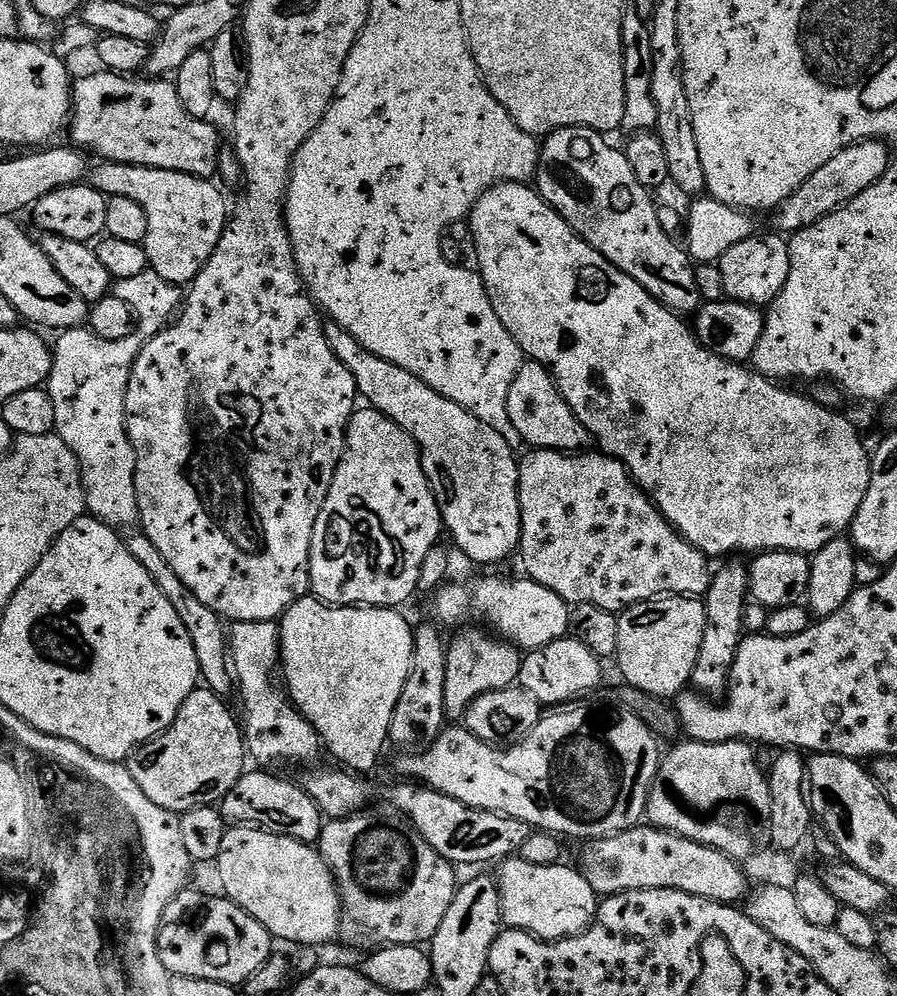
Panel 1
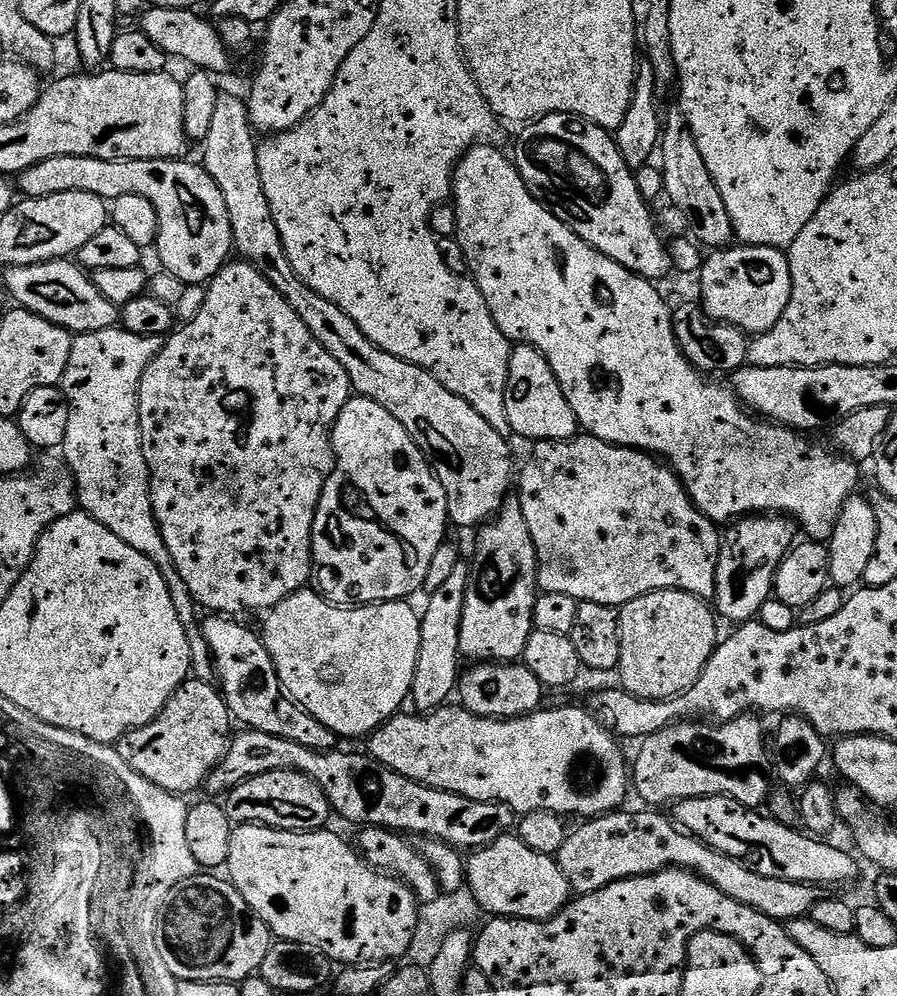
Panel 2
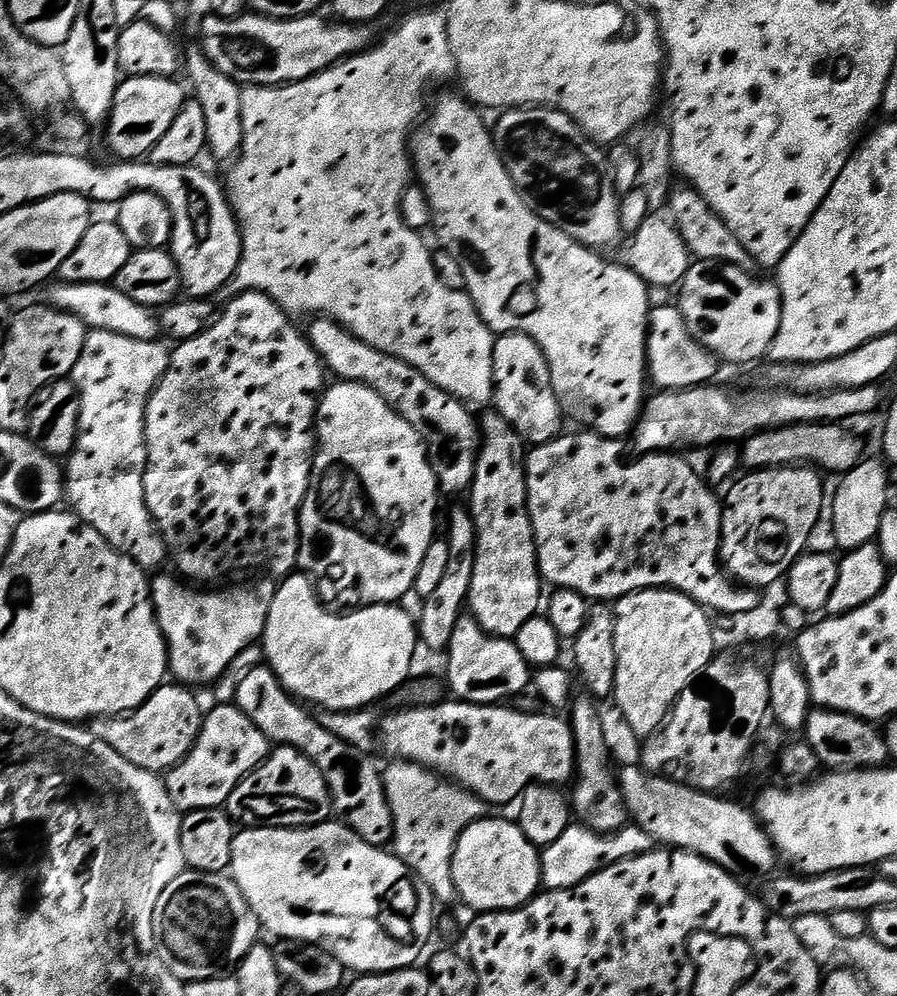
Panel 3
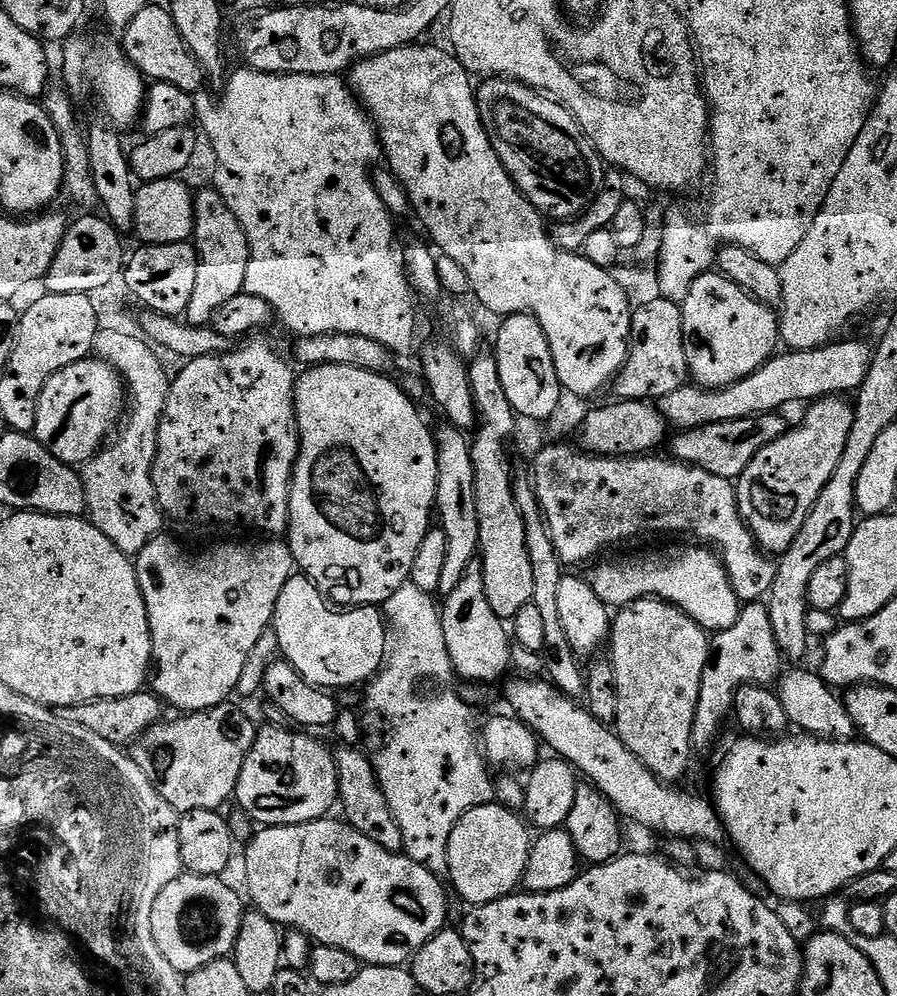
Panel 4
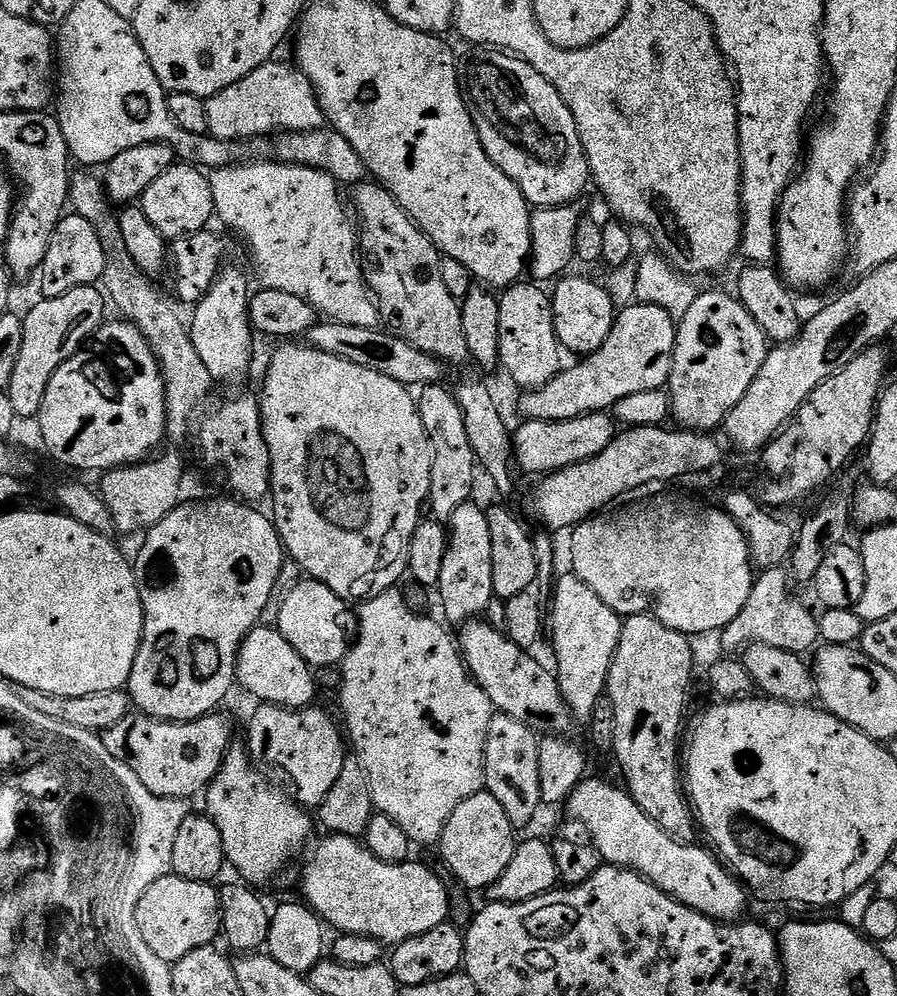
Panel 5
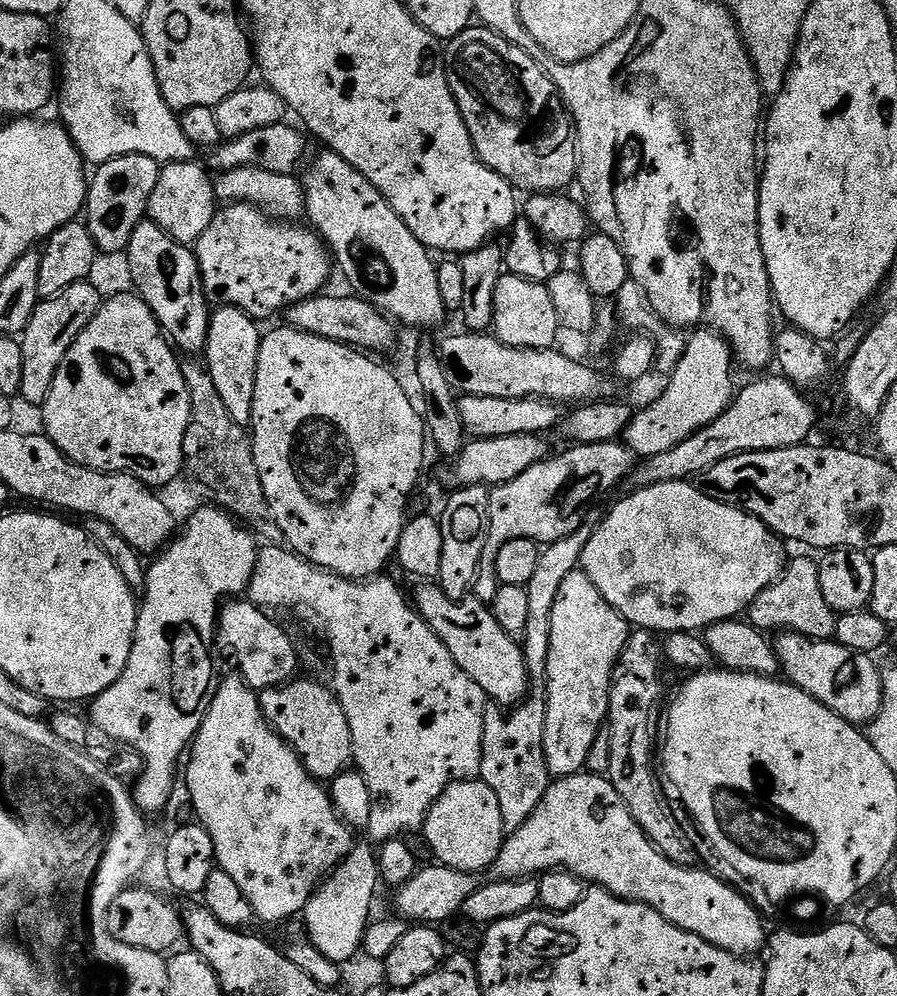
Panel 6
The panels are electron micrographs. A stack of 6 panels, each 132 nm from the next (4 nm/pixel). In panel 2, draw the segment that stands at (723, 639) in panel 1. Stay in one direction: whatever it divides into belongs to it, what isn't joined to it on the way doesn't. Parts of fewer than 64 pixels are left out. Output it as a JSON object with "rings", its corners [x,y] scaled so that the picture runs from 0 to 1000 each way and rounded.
{"rings":[[[835,516],[806,531],[796,599],[797,613],[806,621],[808,618],[824,629],[846,619],[849,606],[862,601],[867,568],[889,545],[890,534],[887,538],[886,533],[884,523],[873,516]]]}

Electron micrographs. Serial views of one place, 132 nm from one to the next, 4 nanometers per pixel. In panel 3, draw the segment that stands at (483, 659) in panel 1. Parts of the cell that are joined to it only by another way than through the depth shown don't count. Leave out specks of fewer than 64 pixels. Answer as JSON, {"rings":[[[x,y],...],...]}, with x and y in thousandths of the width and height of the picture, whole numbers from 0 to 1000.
{"rings":[[[552,412],[534,419],[533,429],[536,436],[535,443],[535,459],[531,462],[531,476],[526,481],[524,491],[524,499],[526,498],[526,506],[524,505],[524,513],[526,522],[531,526],[531,563],[528,564],[528,580],[524,580],[524,596],[522,597],[521,609],[524,616],[537,630],[545,635],[547,639],[556,639],[559,641],[574,641],[577,633],[582,633],[582,629],[586,629],[586,624],[591,624],[593,618],[599,617],[604,610],[604,598],[602,602],[602,586],[604,587],[604,579],[602,577],[602,565],[598,562],[598,537],[593,531],[593,518],[589,515],[589,472],[586,469],[586,443],[584,439],[577,437],[575,430],[569,424],[564,424],[564,420],[559,418]]]}

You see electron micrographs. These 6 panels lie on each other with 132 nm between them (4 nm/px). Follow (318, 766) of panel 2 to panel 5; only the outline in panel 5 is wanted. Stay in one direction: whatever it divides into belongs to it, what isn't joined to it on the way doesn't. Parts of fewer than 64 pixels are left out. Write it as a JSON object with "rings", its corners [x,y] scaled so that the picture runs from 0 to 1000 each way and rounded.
{"rings":[[[144,717],[132,725],[132,729],[120,732],[115,736],[114,742],[118,753],[127,757],[127,761],[142,763],[145,773],[154,777],[158,789],[167,793],[167,797],[190,801],[191,803],[213,804],[213,799],[219,799],[229,794],[232,788],[243,777],[247,765],[252,761],[255,751],[260,750],[259,731],[254,723],[246,717],[233,717],[220,723],[172,723],[159,717]]]}

